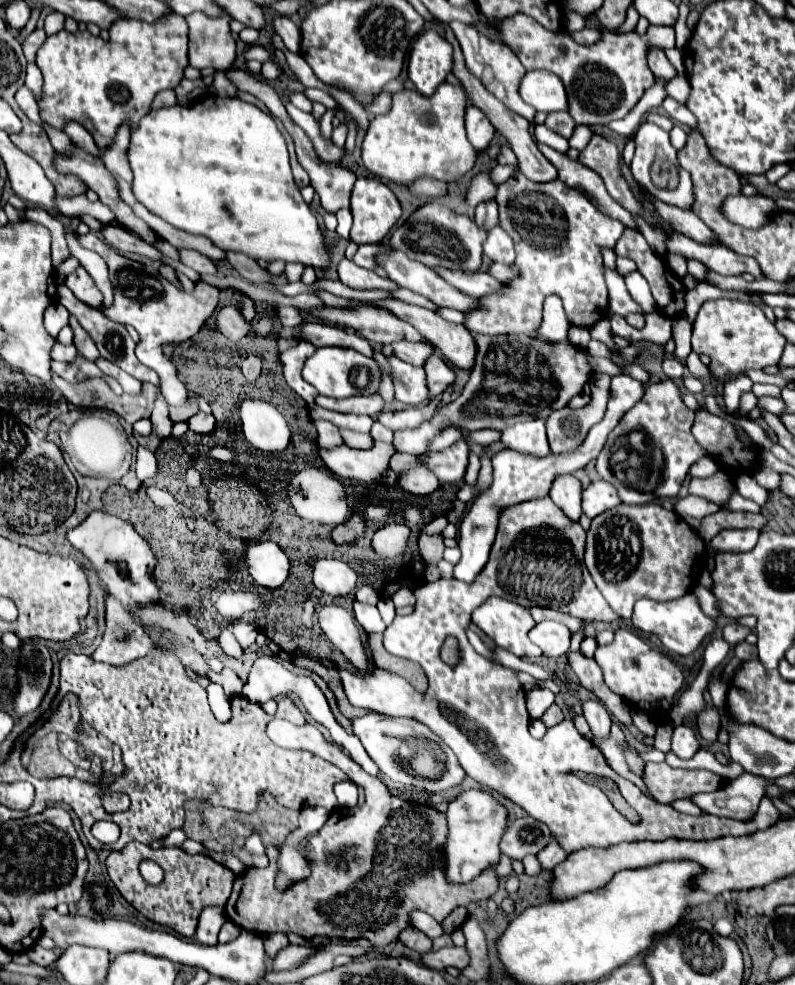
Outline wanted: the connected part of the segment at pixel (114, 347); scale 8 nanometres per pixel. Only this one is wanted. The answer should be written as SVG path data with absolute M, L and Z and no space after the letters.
M63 284L63 286L59 286L57 288L57 300L59 300L59 304L63 304L79 322L81 322L81 326L91 334L91 338L95 340L95 344L97 344L97 348L99 348L99 352L101 352L101 356L103 358L107 358L107 360L111 360L113 364L117 364L121 370L125 370L127 374L131 374L133 378L137 378L137 380L141 380L141 382L157 382L157 372L153 372L151 368L147 368L147 366L143 366L139 360L137 360L137 356L135 356L135 340L129 336L129 332L125 330L125 326L123 324L115 324L115 322L111 322L103 312L101 312L101 308L93 308L93 306L87 306L87 304L83 304L83 302L79 302L79 298L75 298L75 294Z

